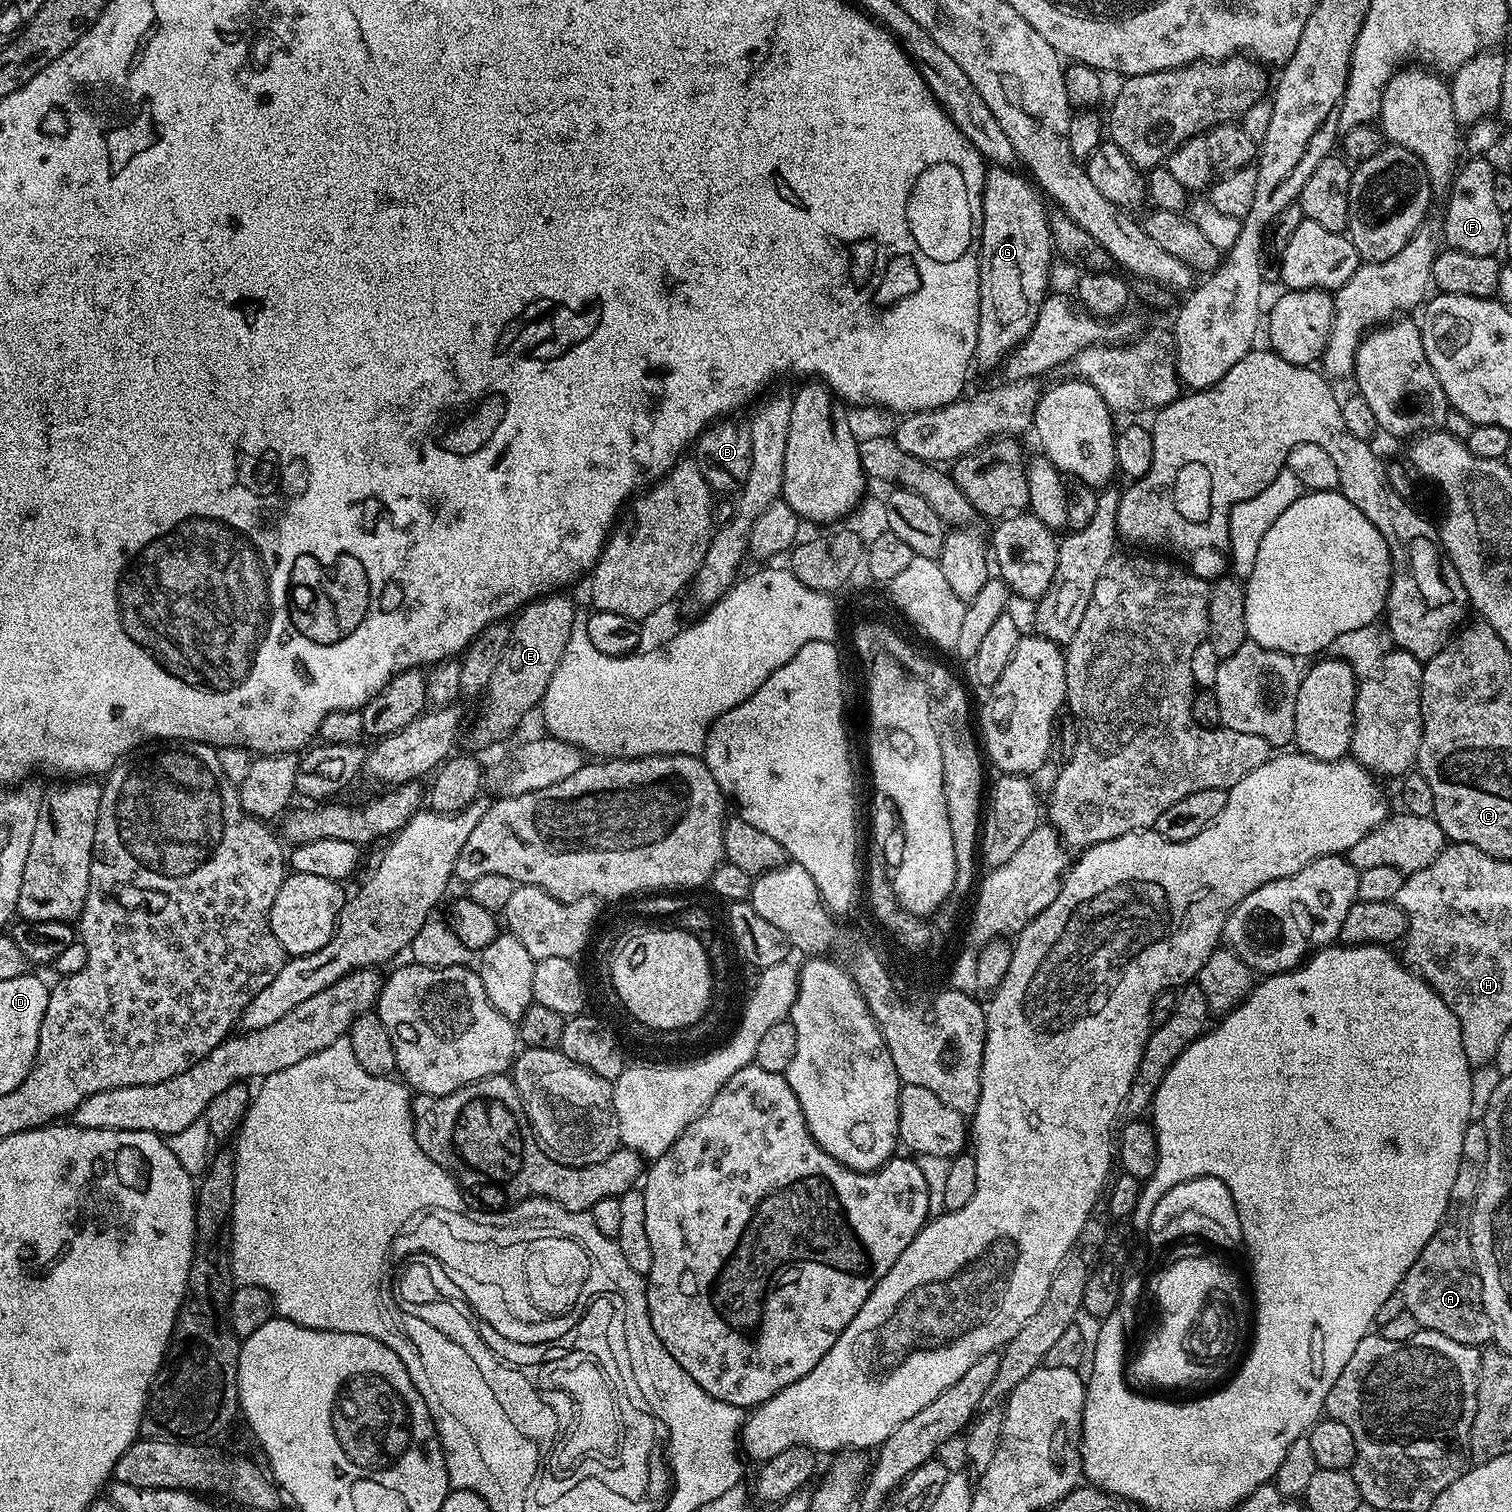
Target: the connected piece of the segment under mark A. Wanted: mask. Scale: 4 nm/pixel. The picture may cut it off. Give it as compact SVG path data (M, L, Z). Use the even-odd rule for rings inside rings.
M1469 1122L1466 1134L1462 1134L1462 1160L1458 1166L1458 1175L1454 1177L1454 1186L1450 1190L1450 1202L1446 1202L1446 1214L1440 1219L1438 1230L1422 1246L1422 1254L1414 1258L1414 1266L1406 1270L1404 1280L1400 1283L1399 1292L1404 1299L1404 1310L1410 1313L1417 1325L1425 1332L1437 1332L1446 1338L1454 1338L1454 1342L1462 1342L1471 1348L1480 1348L1492 1340L1490 1318L1486 1314L1486 1306L1482 1302L1482 1286L1476 1273L1476 1263L1472 1253L1470 1234L1472 1233L1472 1215L1474 1202L1480 1189L1480 1173L1478 1166L1484 1165L1488 1157L1488 1139L1483 1123Z

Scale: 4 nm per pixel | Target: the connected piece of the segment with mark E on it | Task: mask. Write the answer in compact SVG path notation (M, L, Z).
M564 594L542 596L520 609L511 621L512 633L506 642L502 662L498 662L498 670L494 678L490 678L482 696L484 705L472 724L474 743L492 744L495 740L506 739L523 722L524 715L535 704L537 707L543 701L550 686L550 678L554 670L558 670L558 662L562 662L566 642L570 642L570 630L574 626L576 615L578 608L575 608Z

